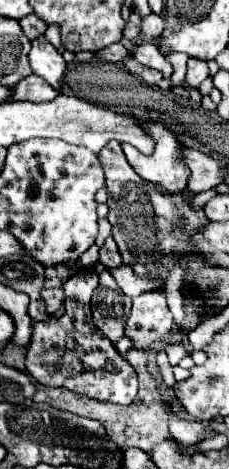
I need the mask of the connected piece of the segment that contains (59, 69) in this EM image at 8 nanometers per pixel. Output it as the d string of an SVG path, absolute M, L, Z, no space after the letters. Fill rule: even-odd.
M45 36L31 40L29 60L31 60L33 72L59 90L61 78L65 72L65 60L63 60L61 52Z

